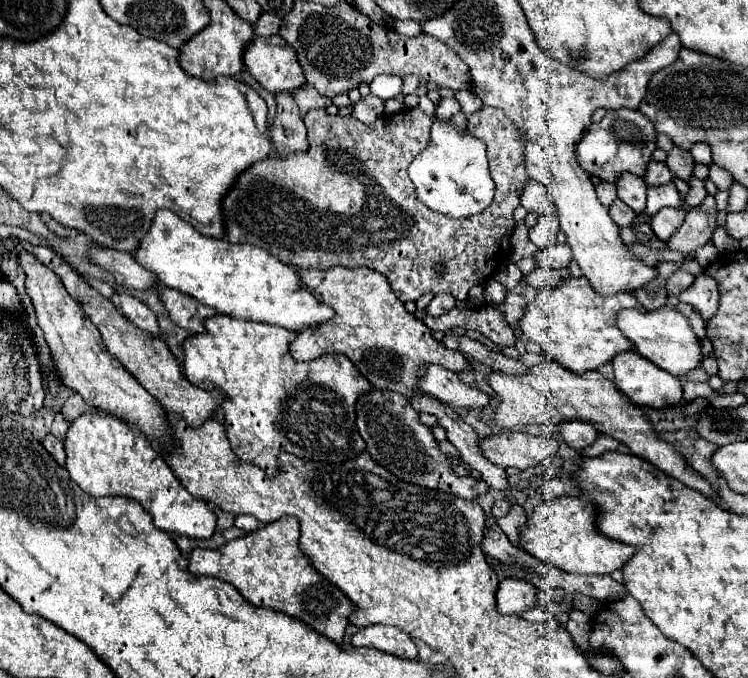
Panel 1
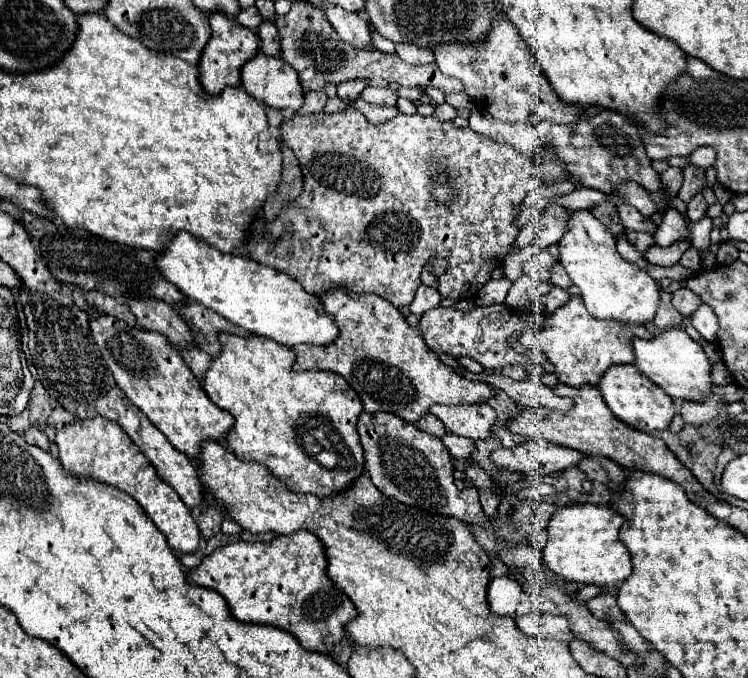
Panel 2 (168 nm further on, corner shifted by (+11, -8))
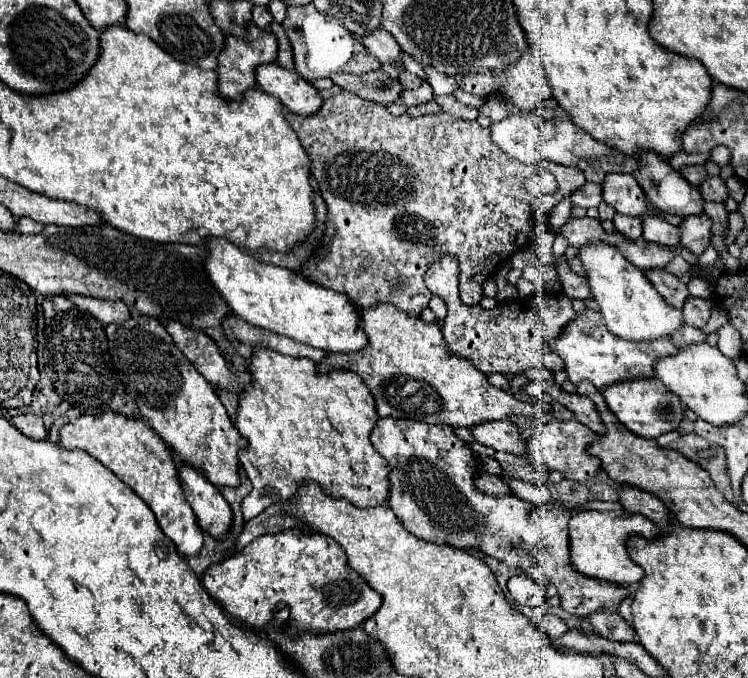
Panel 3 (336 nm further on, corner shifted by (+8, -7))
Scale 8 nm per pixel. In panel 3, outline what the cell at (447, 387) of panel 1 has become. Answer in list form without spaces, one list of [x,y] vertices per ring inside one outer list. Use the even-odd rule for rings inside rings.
[[[510,420],[478,424],[476,428],[472,428],[472,434],[476,442],[490,446],[496,452],[508,452],[508,454],[526,458],[526,440]]]

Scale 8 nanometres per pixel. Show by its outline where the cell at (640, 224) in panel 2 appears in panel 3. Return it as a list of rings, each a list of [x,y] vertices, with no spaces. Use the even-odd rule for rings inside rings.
[[[646,216],[644,218],[644,240],[662,244],[664,248],[676,250],[680,246],[680,230],[672,224],[668,224],[660,216]]]

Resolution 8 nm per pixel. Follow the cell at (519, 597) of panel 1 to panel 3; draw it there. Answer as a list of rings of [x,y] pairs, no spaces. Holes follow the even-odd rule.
[[[512,576],[508,580],[508,590],[514,598],[516,604],[520,606],[542,606],[546,602],[546,594],[544,594],[544,588],[532,580],[530,576]]]

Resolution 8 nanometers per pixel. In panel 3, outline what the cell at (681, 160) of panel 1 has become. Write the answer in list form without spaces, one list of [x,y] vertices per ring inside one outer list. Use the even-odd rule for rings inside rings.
[[[708,176],[704,180],[704,184],[700,184],[700,190],[702,190],[704,200],[708,200],[708,202],[726,202],[730,196],[726,182],[718,176]]]

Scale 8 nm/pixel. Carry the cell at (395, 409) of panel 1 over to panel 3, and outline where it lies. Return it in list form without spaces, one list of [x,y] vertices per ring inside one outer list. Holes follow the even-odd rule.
[[[382,418],[374,430],[372,430],[372,444],[380,456],[384,456],[390,466],[390,508],[398,516],[398,520],[404,524],[406,530],[410,530],[416,538],[432,540],[436,544],[448,544],[454,548],[476,548],[502,564],[510,568],[522,570],[526,576],[536,578],[538,582],[550,582],[558,588],[558,596],[562,602],[562,608],[578,618],[588,618],[594,612],[610,610],[618,612],[624,598],[628,598],[628,590],[624,586],[616,586],[612,582],[594,580],[590,576],[584,576],[576,572],[570,564],[570,552],[568,552],[568,520],[572,512],[560,504],[544,504],[544,506],[532,506],[530,502],[520,500],[514,494],[506,496],[488,496],[480,492],[474,486],[476,470],[482,472],[482,460],[474,456],[470,446],[460,440],[454,434],[454,428],[448,424],[430,426],[416,420],[402,420],[402,418]]]

